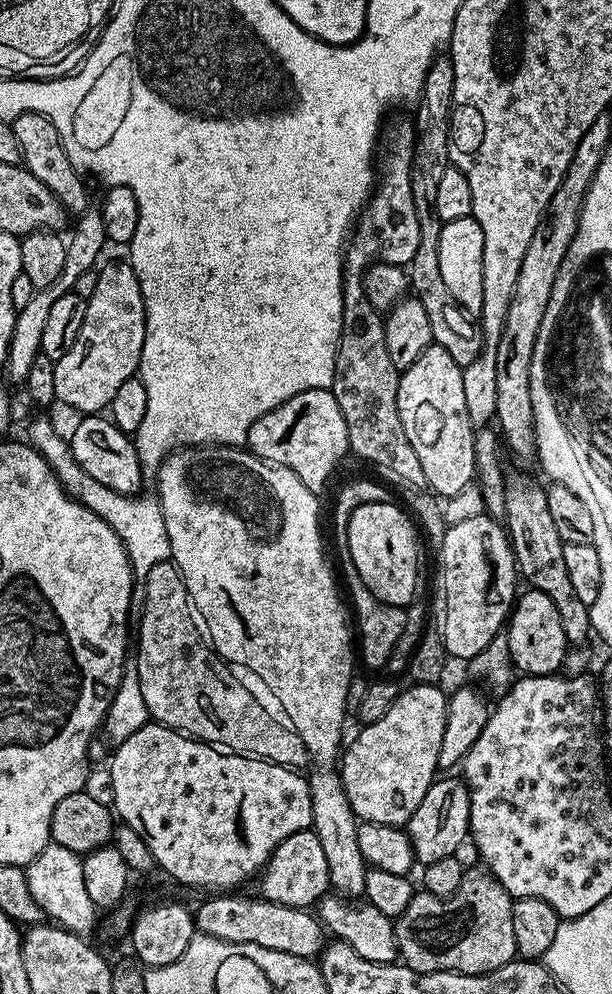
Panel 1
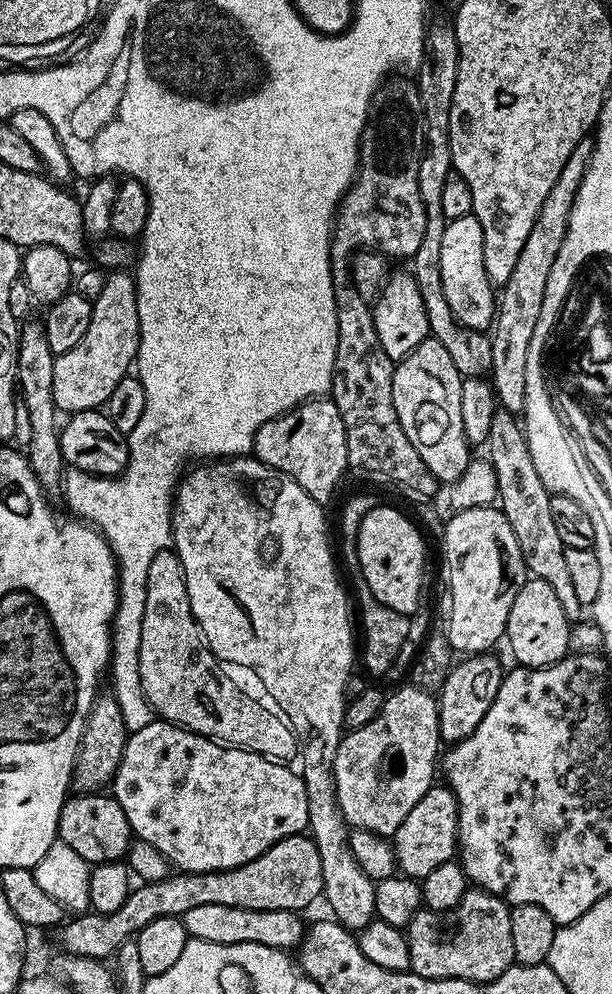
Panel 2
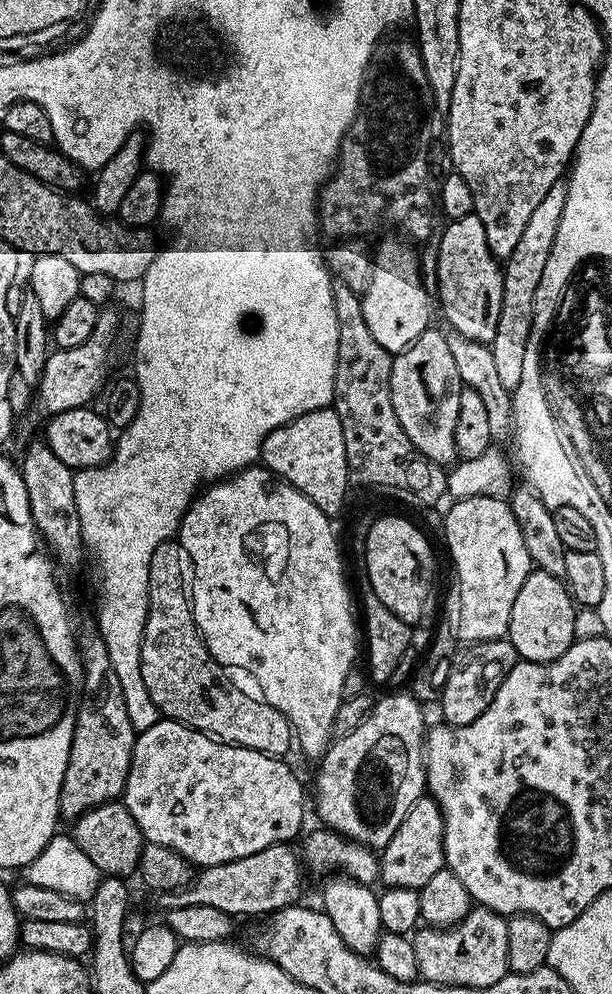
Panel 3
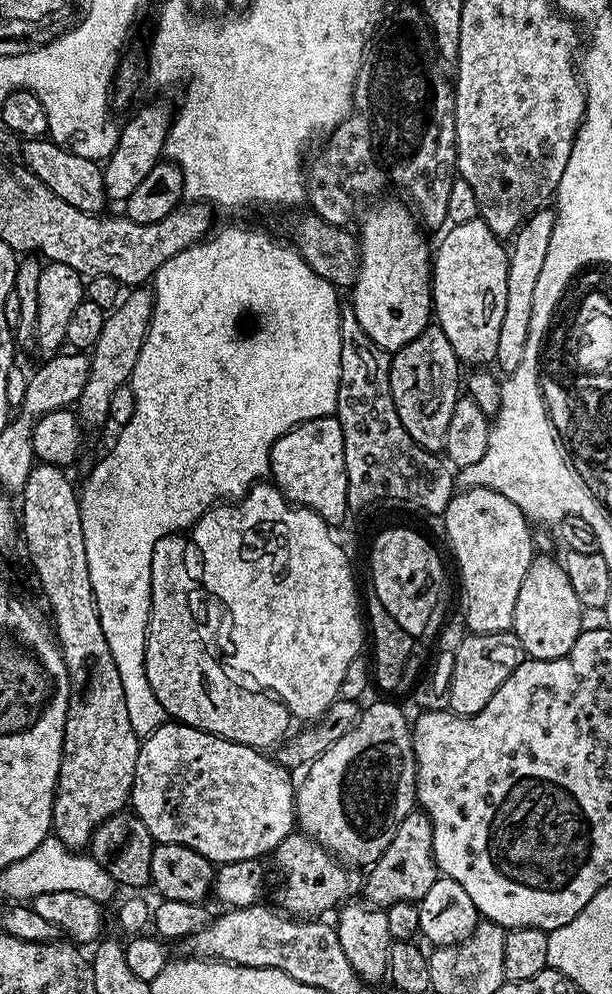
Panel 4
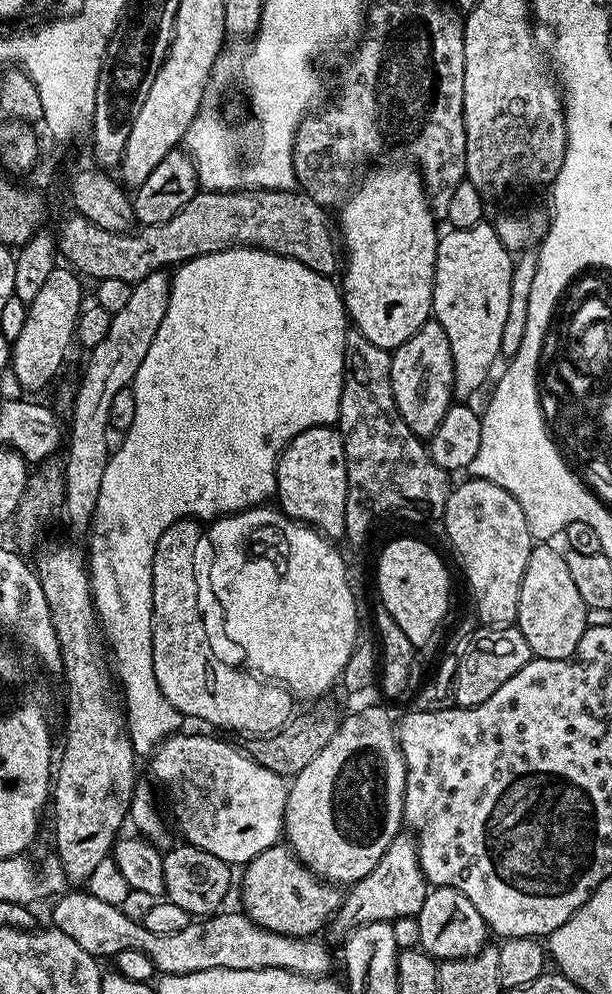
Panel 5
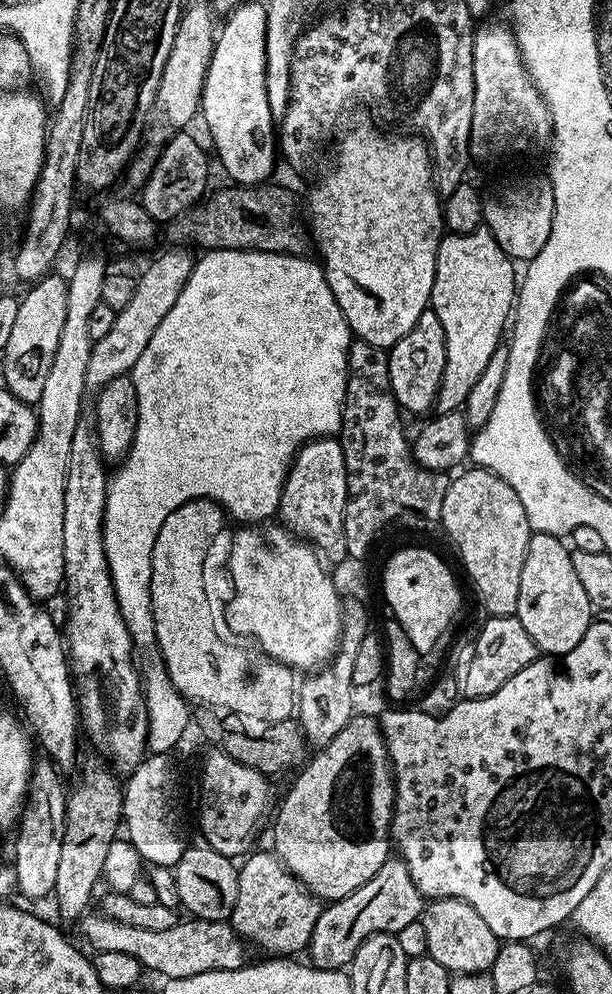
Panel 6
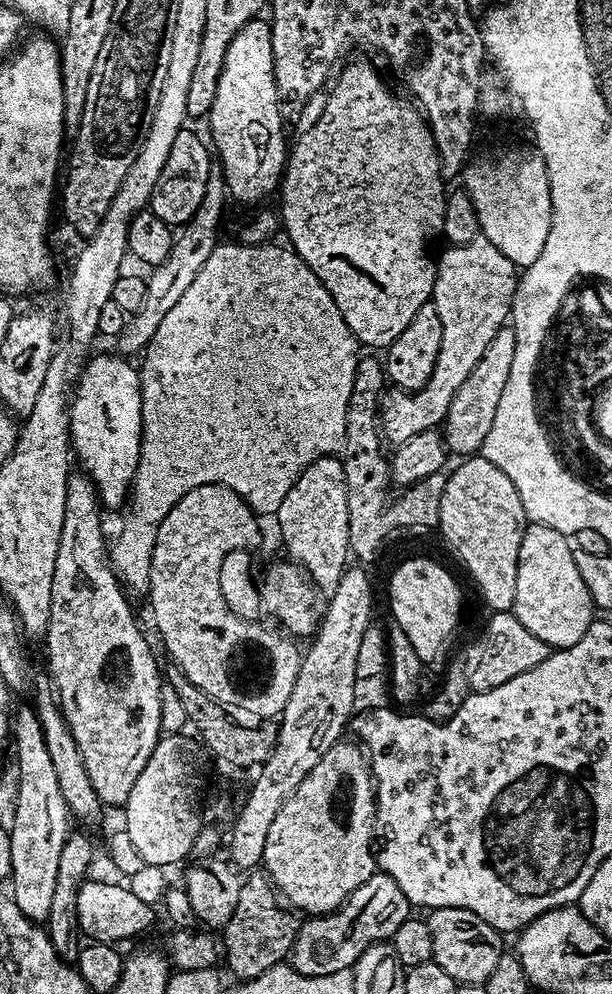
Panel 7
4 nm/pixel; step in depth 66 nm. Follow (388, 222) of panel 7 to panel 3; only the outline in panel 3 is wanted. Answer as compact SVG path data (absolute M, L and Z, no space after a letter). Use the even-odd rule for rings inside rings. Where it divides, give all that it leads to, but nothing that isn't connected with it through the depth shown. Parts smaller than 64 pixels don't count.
M407 239L384 240L375 245L372 257L372 273L366 290L360 296L362 314L366 317L366 326L370 326L370 334L378 338L378 346L382 346L393 354L401 352L418 334L430 327L428 320L434 312L434 304L428 301L429 289L425 288L420 277L420 257L417 249Z

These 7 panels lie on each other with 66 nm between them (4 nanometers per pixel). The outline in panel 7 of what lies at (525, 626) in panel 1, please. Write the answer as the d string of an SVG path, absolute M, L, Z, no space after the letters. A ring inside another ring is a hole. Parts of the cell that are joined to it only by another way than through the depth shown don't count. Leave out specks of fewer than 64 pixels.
M529 523L522 534L522 546L518 546L518 587L514 589L514 602L510 609L537 638L548 644L549 649L559 650L574 646L586 634L594 619L594 609L590 590L582 582L578 574L578 566L574 562L574 549L571 539L558 530L545 524Z

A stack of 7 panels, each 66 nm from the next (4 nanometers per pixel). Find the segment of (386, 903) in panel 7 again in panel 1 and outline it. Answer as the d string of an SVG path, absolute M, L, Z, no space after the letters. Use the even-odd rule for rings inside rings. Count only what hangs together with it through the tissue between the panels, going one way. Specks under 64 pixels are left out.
M444 774L433 780L430 790L426 790L426 798L418 802L418 810L414 810L406 825L414 854L421 865L433 864L438 862L438 858L457 855L464 840L466 844L469 839L470 794L463 779L459 775L452 775L456 774Z

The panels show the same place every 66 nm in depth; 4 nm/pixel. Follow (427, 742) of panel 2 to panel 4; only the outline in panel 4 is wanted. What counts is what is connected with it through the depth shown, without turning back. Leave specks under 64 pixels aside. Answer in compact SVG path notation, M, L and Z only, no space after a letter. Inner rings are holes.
M380 699L384 700L370 705L369 708L365 707L361 711L356 725L346 734L342 734L342 738L338 738L338 742L334 742L334 746L330 746L321 756L307 765L306 771L303 773L303 775L305 774L304 781L301 784L299 781L298 787L295 789L296 822L299 831L308 833L313 840L318 841L333 856L352 866L371 866L375 864L376 859L386 850L386 846L390 846L390 838L394 838L394 834L398 830L398 826L406 818L406 814L413 812L414 805L416 804L416 759L414 758L414 750L412 749L412 729L410 727L409 717L404 717L403 710L398 705L391 704L388 701L391 699Z

